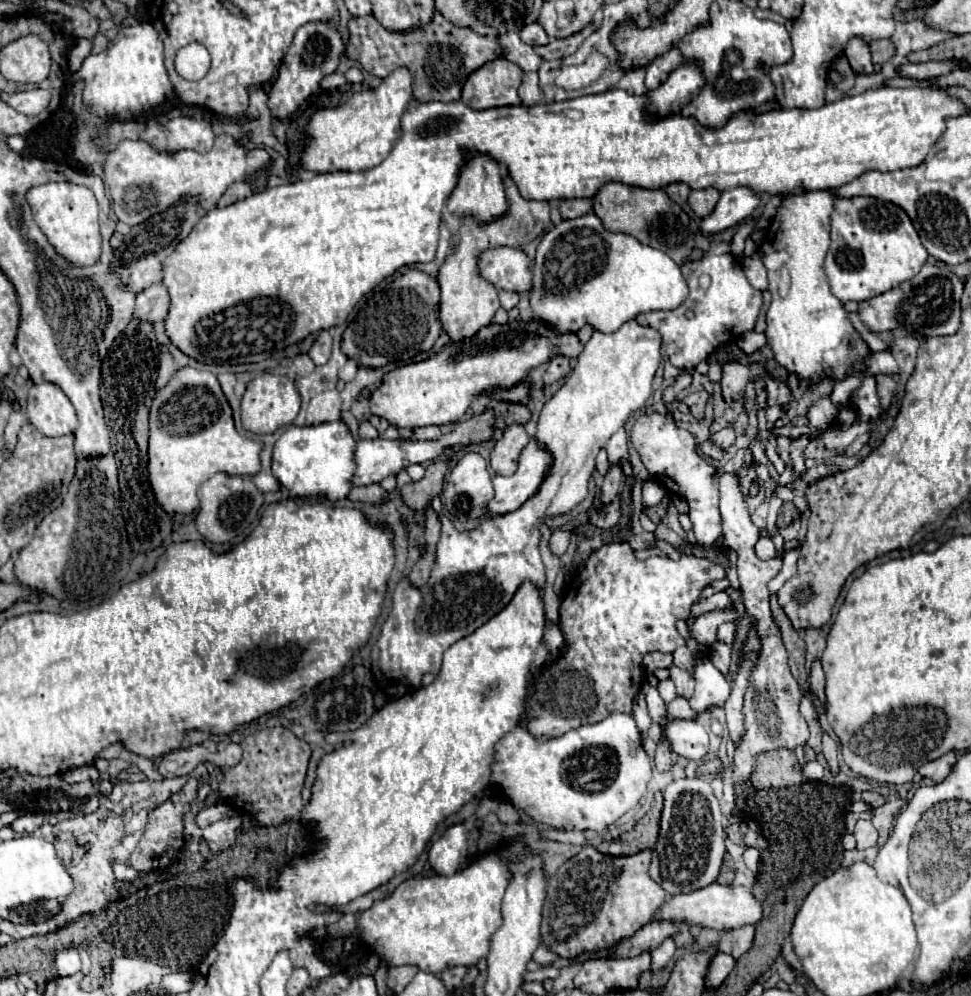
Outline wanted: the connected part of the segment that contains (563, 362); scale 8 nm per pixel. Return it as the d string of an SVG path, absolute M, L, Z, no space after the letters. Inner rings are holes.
M555 355L555 357L549 361L549 367L547 367L545 375L543 375L543 381L545 381L545 385L551 385L551 383L563 379L565 375L569 375L569 371L571 371L569 359L563 357L563 355Z

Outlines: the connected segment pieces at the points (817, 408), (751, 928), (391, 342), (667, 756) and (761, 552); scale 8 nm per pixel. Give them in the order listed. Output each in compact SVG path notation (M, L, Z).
M823 397L823 399L817 399L809 411L807 411L807 419L809 419L809 425L811 427L817 427L817 429L825 429L829 427L835 417L837 417L837 407L831 403L829 397Z
M743 925L739 929L725 931L719 943L719 951L739 959L751 947L753 937L755 937L755 925Z
M419 269L399 275L383 291L371 293L359 301L357 317L343 333L341 351L357 361L359 367L377 369L391 363L409 363L421 353L431 351L441 335L439 323L439 287L437 281Z
M661 741L661 745L657 747L657 753L655 753L655 767L657 771L669 771L671 765L673 765L673 759L671 759L671 749L669 749L669 743L667 741Z
M769 535L759 537L759 541L755 545L755 553L757 553L759 559L771 559L771 557L775 557L775 545L773 545L773 541L771 541Z

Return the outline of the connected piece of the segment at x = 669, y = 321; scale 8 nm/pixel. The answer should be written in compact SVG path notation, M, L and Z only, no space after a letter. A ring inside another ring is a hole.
M727 241L711 243L709 251L699 261L681 265L681 273L689 285L689 297L673 311L649 311L637 315L637 323L643 327L653 327L661 335L663 349L671 365L679 369L693 369L697 363L705 361L707 355L745 331L751 331L759 309L761 309L761 291L753 289L741 269L741 265L731 255ZM693 309L695 317L687 319L685 313Z

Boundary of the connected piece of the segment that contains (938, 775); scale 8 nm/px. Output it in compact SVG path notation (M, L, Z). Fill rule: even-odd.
M949 751L949 753L945 753L945 755L939 757L939 759L933 759L933 761L923 763L923 765L919 767L919 773L921 773L923 777L931 779L933 783L941 783L941 781L949 775L949 771L951 771L953 765L955 765L955 753Z

